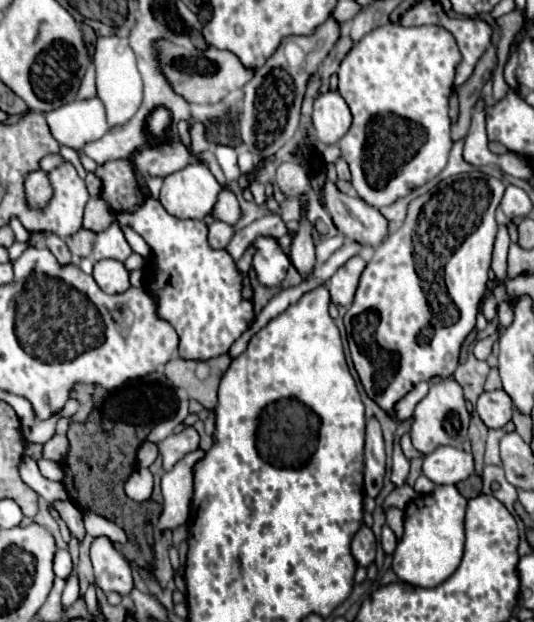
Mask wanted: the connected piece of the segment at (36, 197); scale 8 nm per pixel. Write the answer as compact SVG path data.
M36 171L30 173L26 179L26 197L30 201L30 205L34 207L44 207L48 203L48 199L52 197L52 187L48 183L46 173Z

